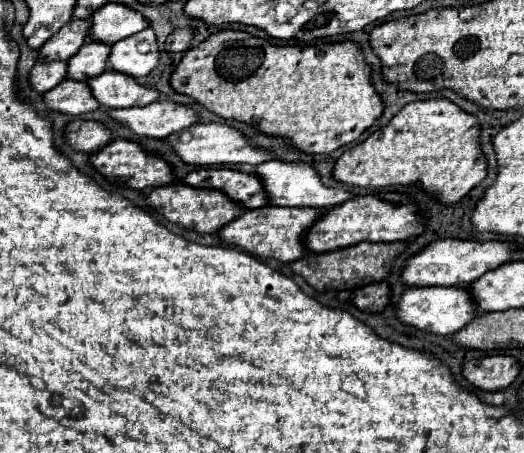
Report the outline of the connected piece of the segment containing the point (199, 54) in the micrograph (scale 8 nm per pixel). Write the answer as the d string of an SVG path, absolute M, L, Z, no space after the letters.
M224 29L186 51L170 85L224 119L252 121L262 133L288 137L300 151L332 153L356 141L382 115L386 103L370 79L372 69L354 41L272 45L246 31Z

